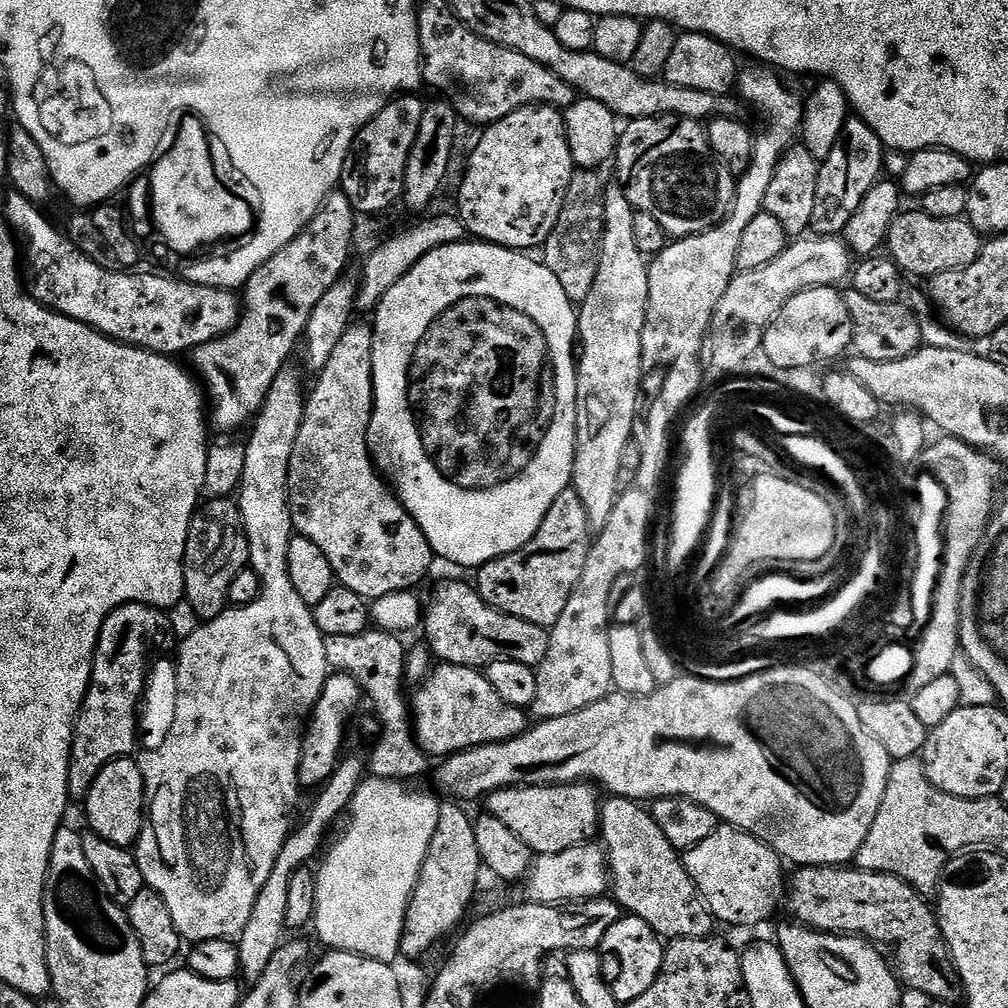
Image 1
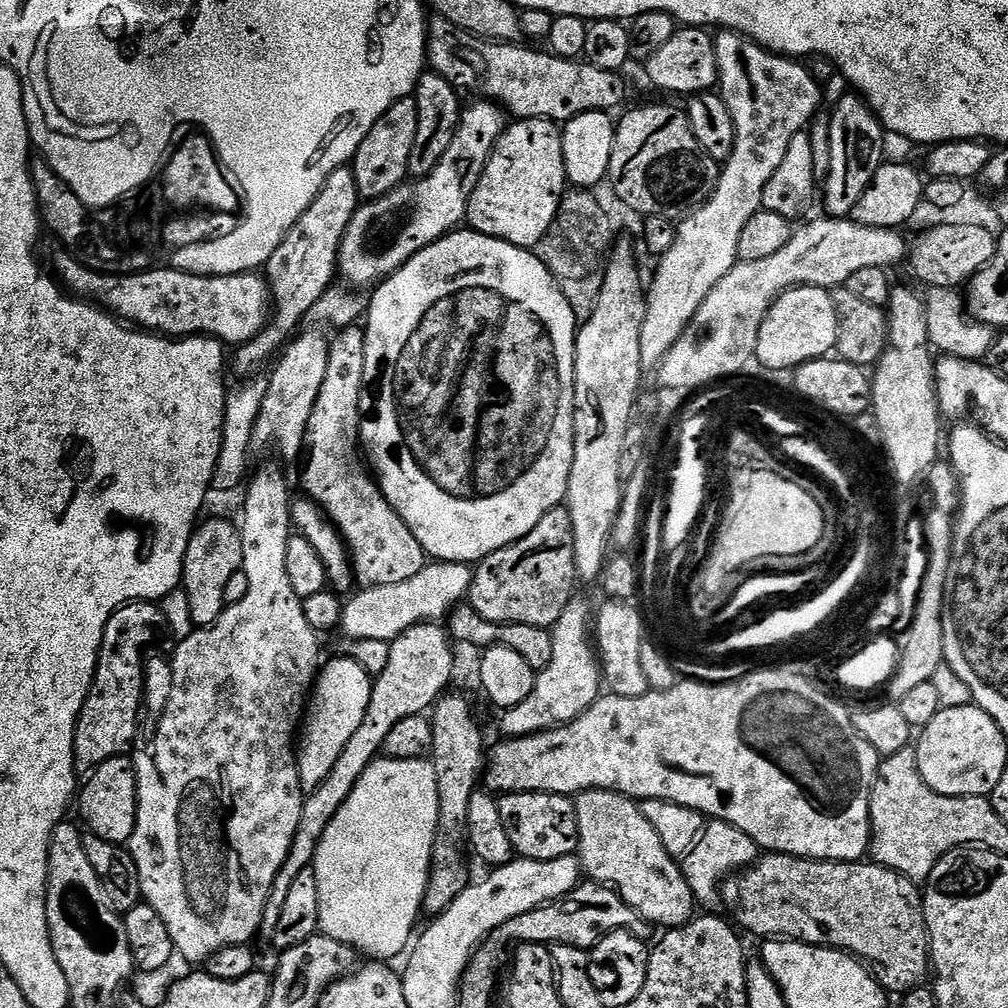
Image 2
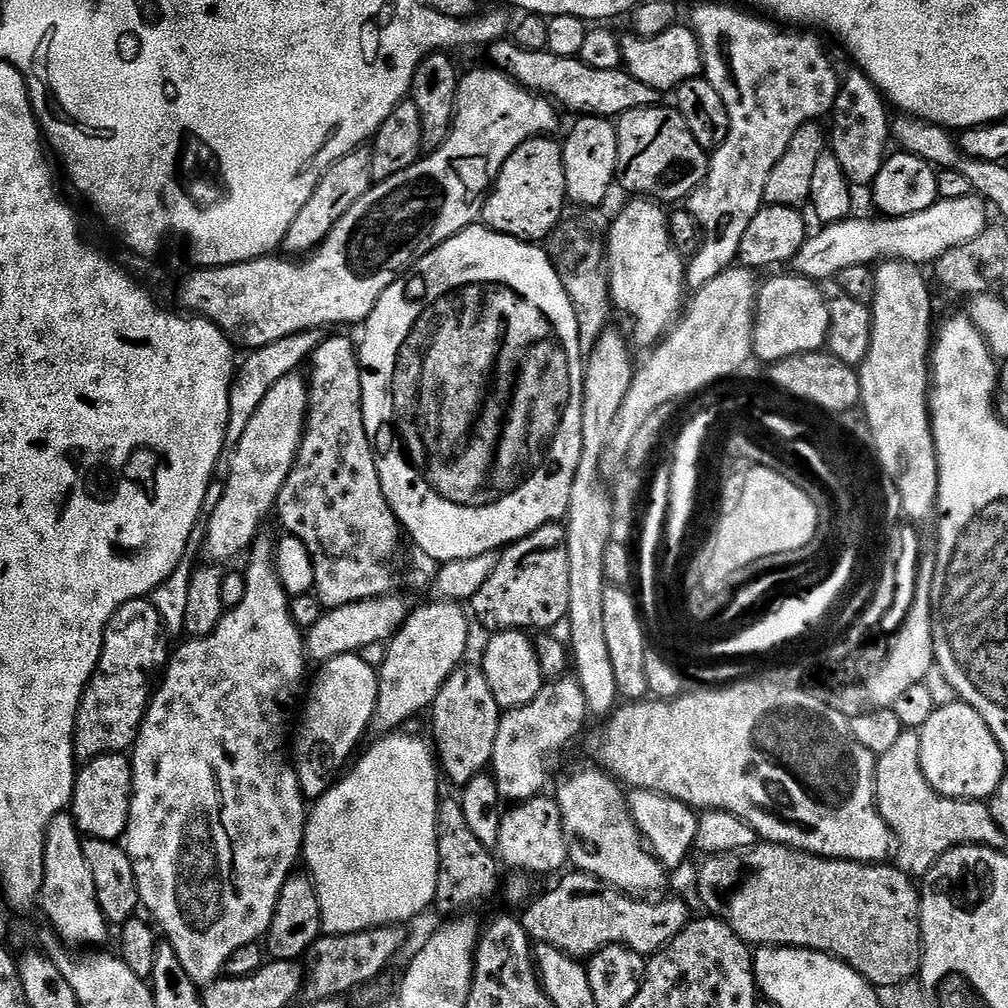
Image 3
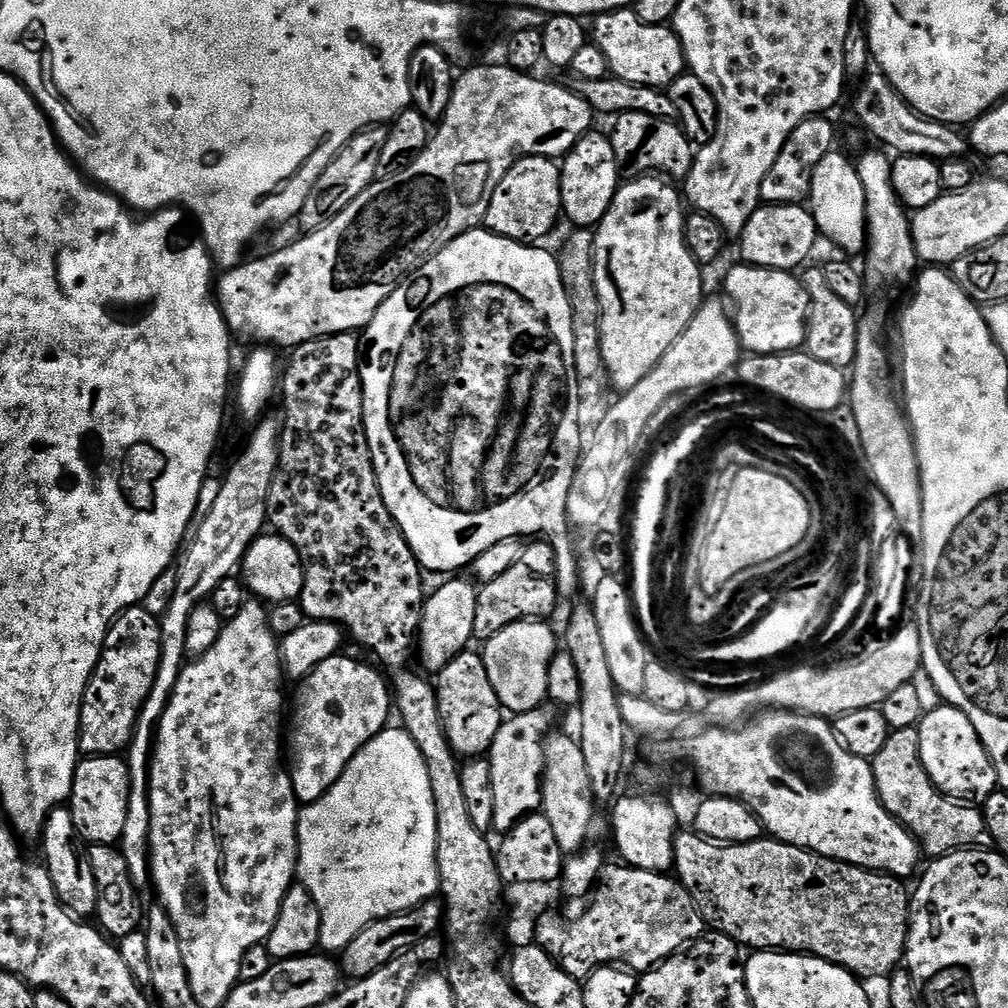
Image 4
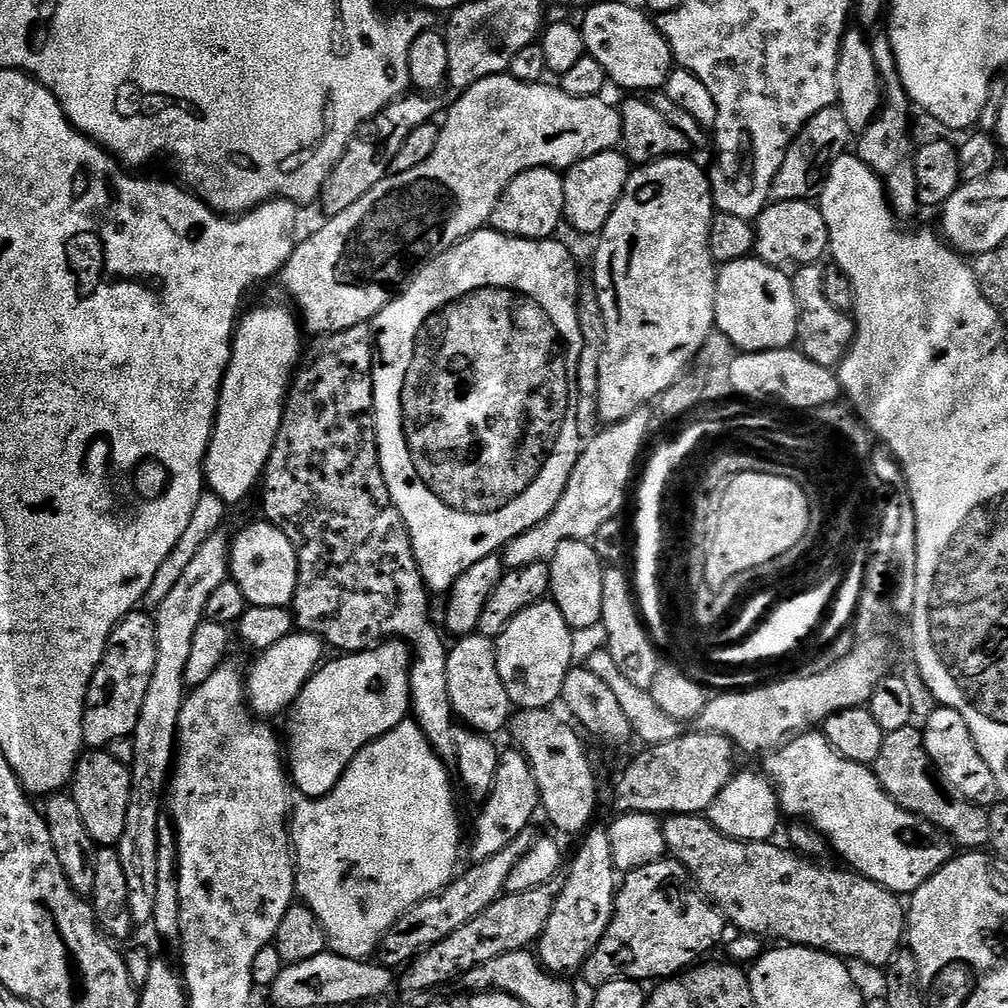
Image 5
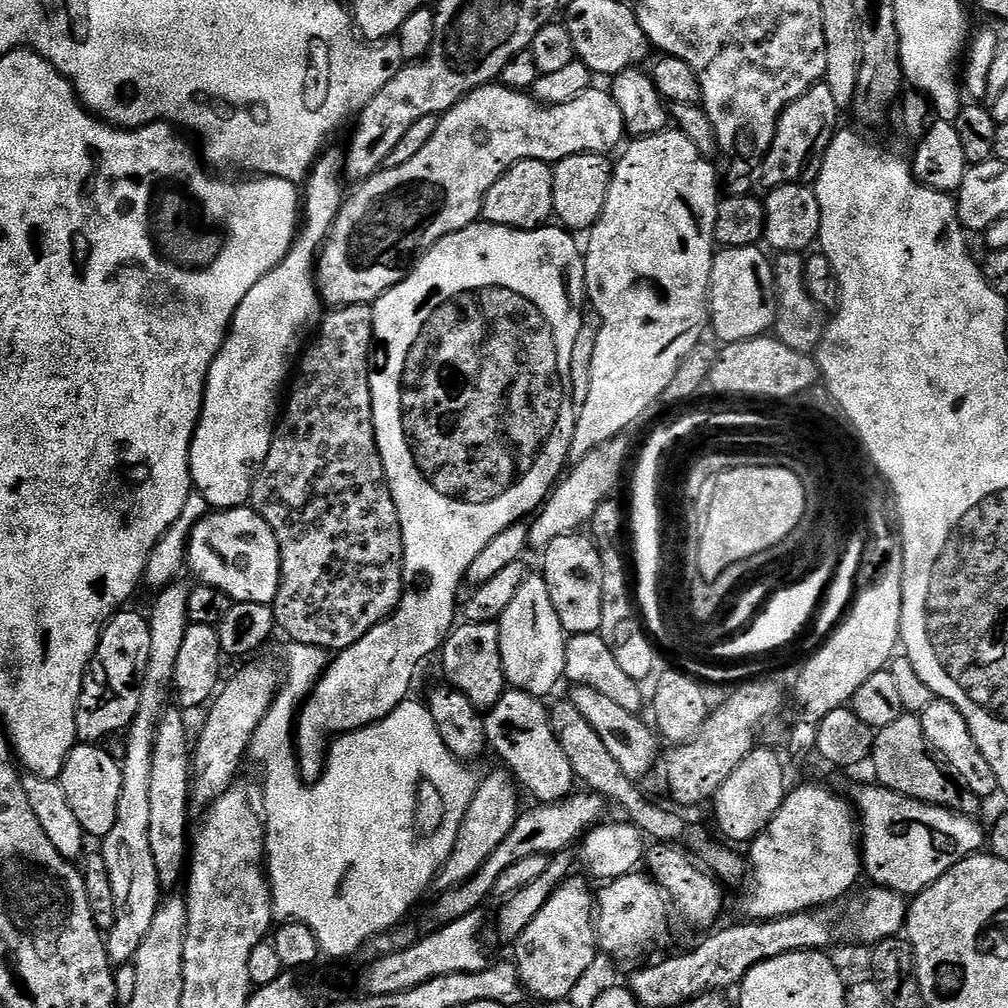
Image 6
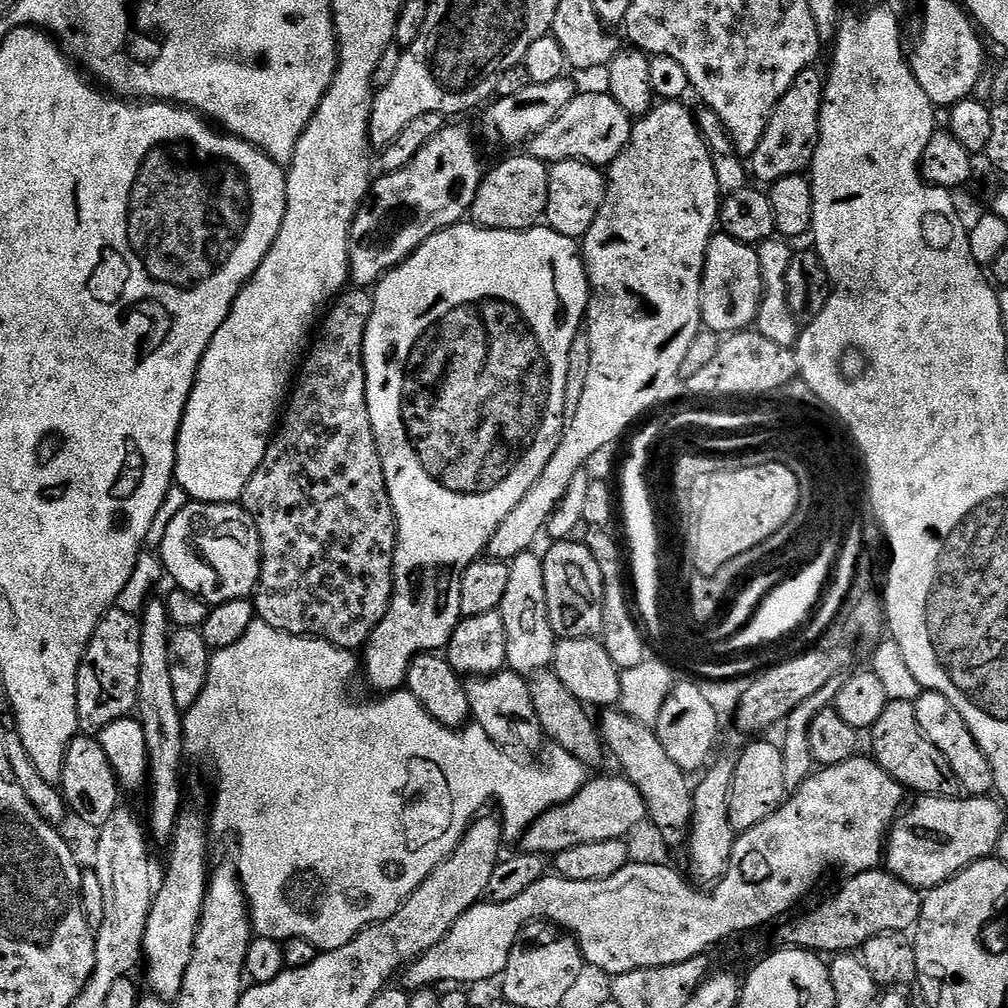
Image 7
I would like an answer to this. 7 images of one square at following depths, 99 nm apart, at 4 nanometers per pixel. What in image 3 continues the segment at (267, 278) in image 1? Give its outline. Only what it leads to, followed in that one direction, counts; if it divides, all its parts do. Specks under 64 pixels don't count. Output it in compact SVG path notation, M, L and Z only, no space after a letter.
M361 146L350 154L338 158L338 162L334 162L330 166L330 170L326 170L326 174L322 174L314 194L310 194L306 206L302 206L298 218L294 218L294 222L290 222L290 230L286 230L282 248L283 251L288 251L285 253L289 257L300 258L305 254L315 252L320 247L320 243L330 234L330 230L334 230L334 226L338 226L338 222L344 217L346 210L350 210L350 206L354 206L354 202L358 202L358 198L362 198L362 194L368 192L374 183L370 170L371 161L371 151L367 147Z

